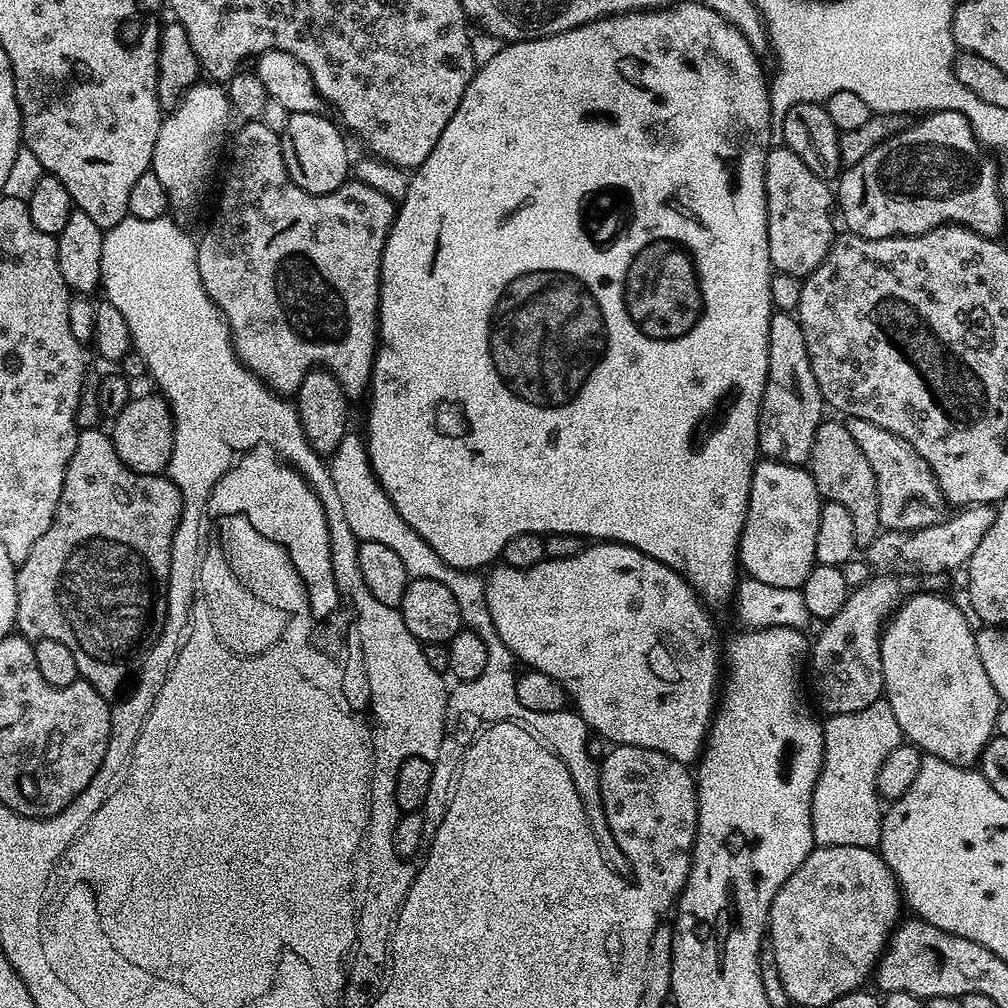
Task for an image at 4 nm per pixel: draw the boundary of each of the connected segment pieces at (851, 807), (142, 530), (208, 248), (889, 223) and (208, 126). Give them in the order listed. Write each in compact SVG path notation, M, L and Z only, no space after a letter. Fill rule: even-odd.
M868 707L862 711L852 712L852 720L846 715L840 715L844 720L844 744L824 744L823 770L815 783L811 802L811 826L817 845L862 846L877 847L881 838L881 822L883 820L882 798L877 790L878 770L886 755L902 742L896 739L896 732L902 732L894 712L868 712Z
M83 429L77 435L74 454L64 471L62 494L50 530L34 542L34 550L16 569L15 631L33 642L46 638L66 642L70 654L74 654L74 662L78 662L81 677L102 698L119 701L164 628L172 543L183 513L184 499L167 475L147 476L130 471L118 458L107 431Z
M249 119L241 123L236 137L232 140L232 149L228 152L228 165L224 168L224 181L220 184L220 205L216 208L216 217L204 237L199 237L196 246L198 258L198 274L202 278L202 286L206 294L216 303L220 314L228 324L232 334L232 347L236 356L252 373L259 376L267 387L277 394L295 394L306 373L313 368L321 367L335 376L337 382L344 387L344 394L349 398L363 397L372 383L372 363L376 361L378 347L378 317L380 314L380 256L384 252L384 243L388 237L388 229L396 221L397 205L384 192L371 188L355 178L349 179L341 188L330 194L310 194L302 190L290 178L286 170L286 162L282 158L280 132L270 125L263 124L263 119Z
M934 112L925 115L923 118L917 119L917 122L909 123L896 136L891 136L888 140L883 140L881 144L874 150L870 150L870 154L866 154L866 158L862 158L862 162L847 165L841 171L838 177L838 185L840 184L840 196L838 192L838 212L844 215L844 224L849 233L862 238L870 238L871 240L881 240L882 238L890 238L891 236L920 236L923 232L929 232L935 228L939 228L945 224L958 224L962 228L968 228L971 232L977 232L980 236L989 238L999 237L1000 231L1004 228L1004 204L1005 197L1000 195L1000 173L998 171L997 161L992 161L993 157L989 155L979 138L974 134L974 130L970 126L968 119L957 112Z
M197 82L189 88L188 93L180 100L179 106L171 109L163 117L158 134L158 142L154 146L152 155L152 167L150 171L158 174L162 186L166 186L168 206L173 213L192 212L204 200L208 192L208 179L216 168L216 151L220 148L220 135L224 132L224 123L230 115L230 103L225 89L219 83Z

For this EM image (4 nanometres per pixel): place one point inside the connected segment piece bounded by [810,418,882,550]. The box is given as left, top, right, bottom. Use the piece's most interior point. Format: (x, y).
(839, 469)

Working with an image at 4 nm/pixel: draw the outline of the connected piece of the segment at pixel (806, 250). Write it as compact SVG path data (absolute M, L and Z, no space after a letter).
M783 146L769 147L766 158L768 249L776 272L803 278L826 258L834 239L831 220L834 196L828 193L828 188L829 181L814 174L814 170L794 154L794 150Z

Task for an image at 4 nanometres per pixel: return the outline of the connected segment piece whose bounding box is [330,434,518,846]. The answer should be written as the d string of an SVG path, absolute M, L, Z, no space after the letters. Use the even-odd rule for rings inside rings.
M345 434L336 451L330 456L330 471L334 490L338 490L338 502L342 502L342 514L346 514L346 522L355 534L357 541L369 540L382 542L382 546L390 546L398 558L402 558L402 566L406 566L409 577L418 580L433 580L442 582L454 594L458 602L460 619L471 631L486 642L486 670L478 674L478 678L470 678L464 682L468 686L468 704L464 704L464 696L458 696L454 691L449 691L445 710L445 730L442 734L441 749L436 760L432 761L432 777L430 778L430 794L426 794L426 802L422 809L424 825L422 826L422 845L430 846L438 834L438 826L442 826L444 815L448 809L448 798L452 795L454 781L458 775L460 761L464 759L464 751L476 739L478 733L490 724L501 724L500 716L492 716L488 712L488 696L480 700L476 696L476 684L488 676L488 672L496 672L496 660L504 664L508 676L518 676L518 661L512 651L498 638L498 630L494 630L494 622L490 618L490 610L486 602L486 580L483 575L463 568L451 568L436 551L422 539L415 530L398 514L398 510L391 504L390 498L384 493L380 480L372 472L372 464L368 461L368 449L365 441L353 434Z

